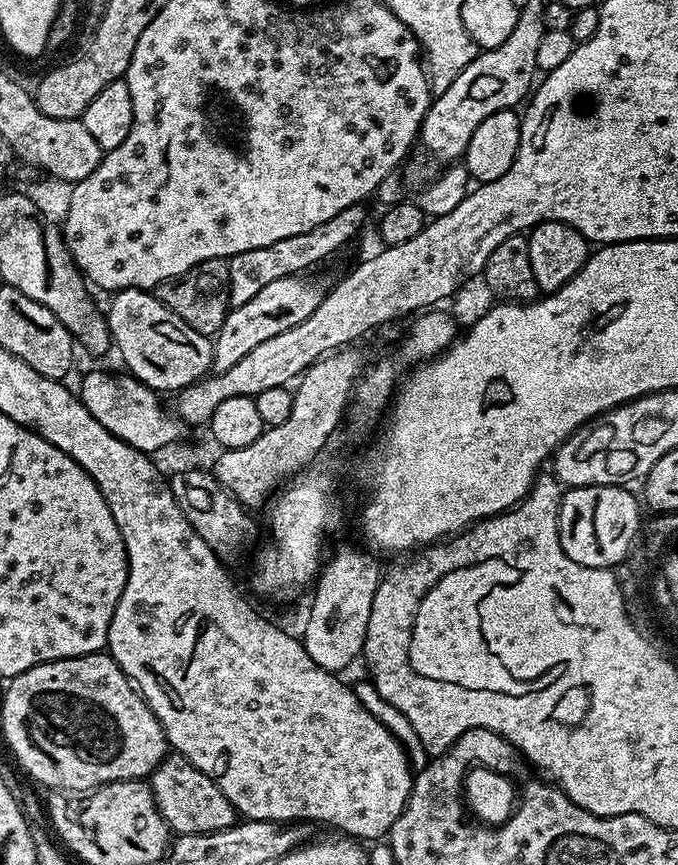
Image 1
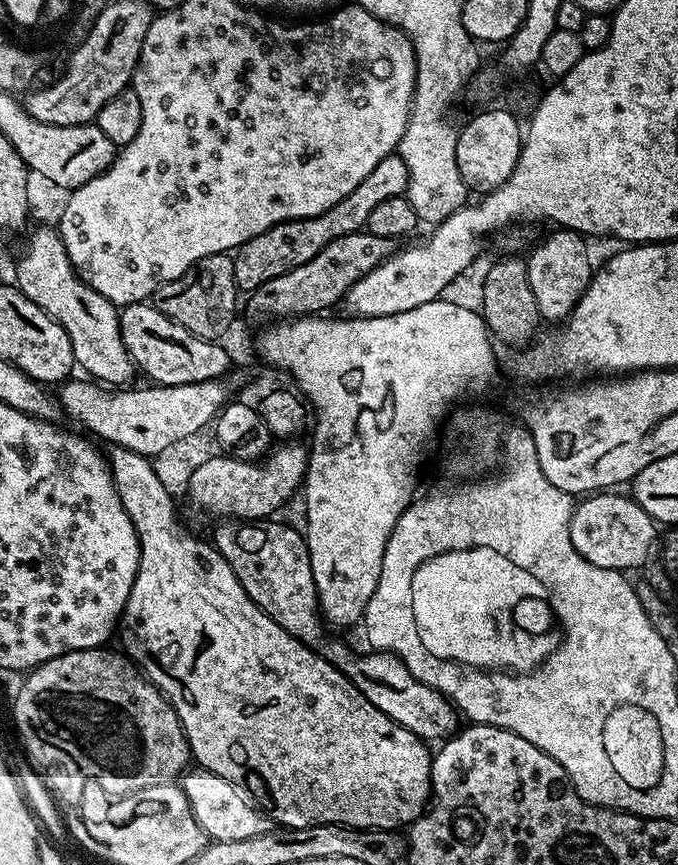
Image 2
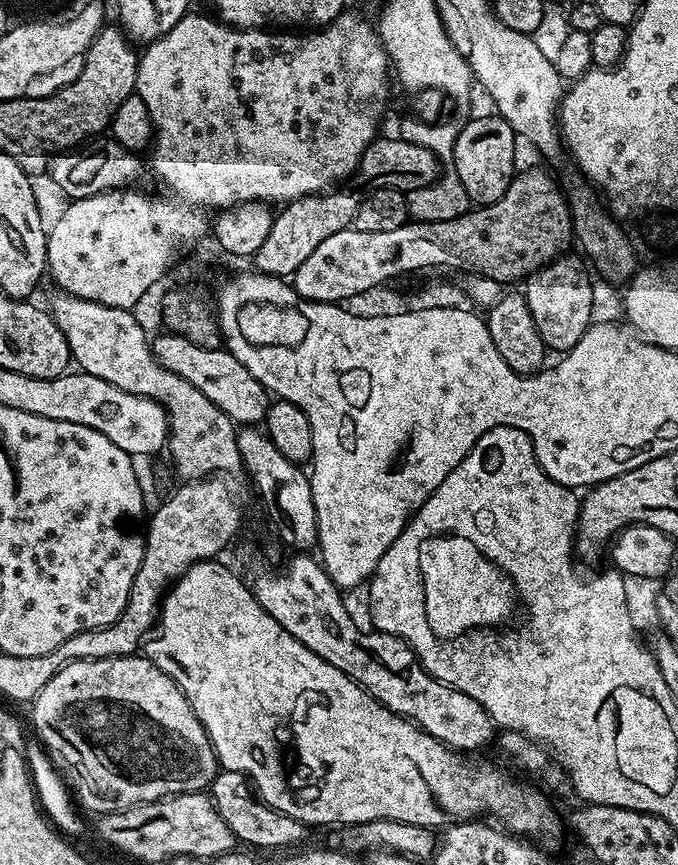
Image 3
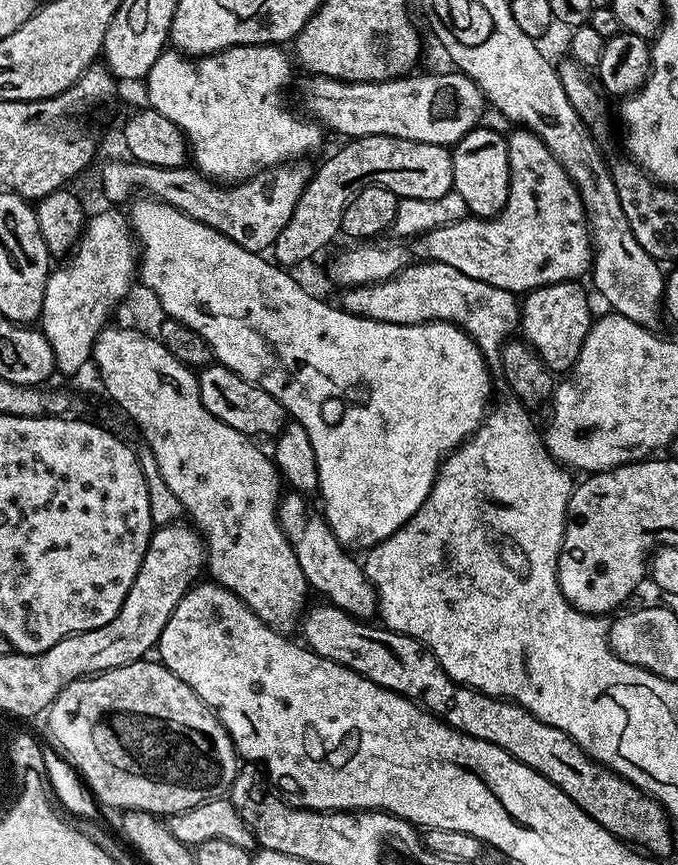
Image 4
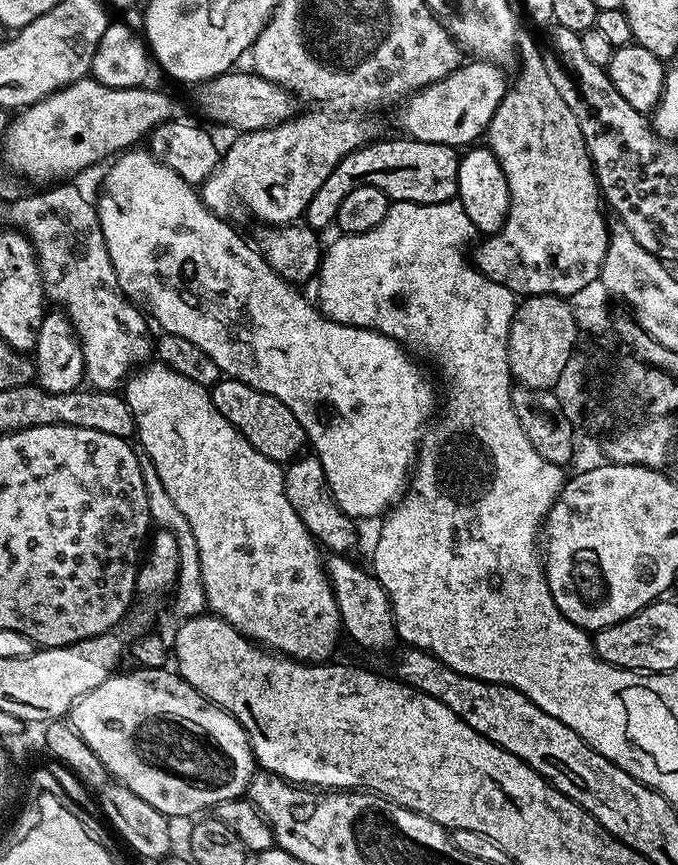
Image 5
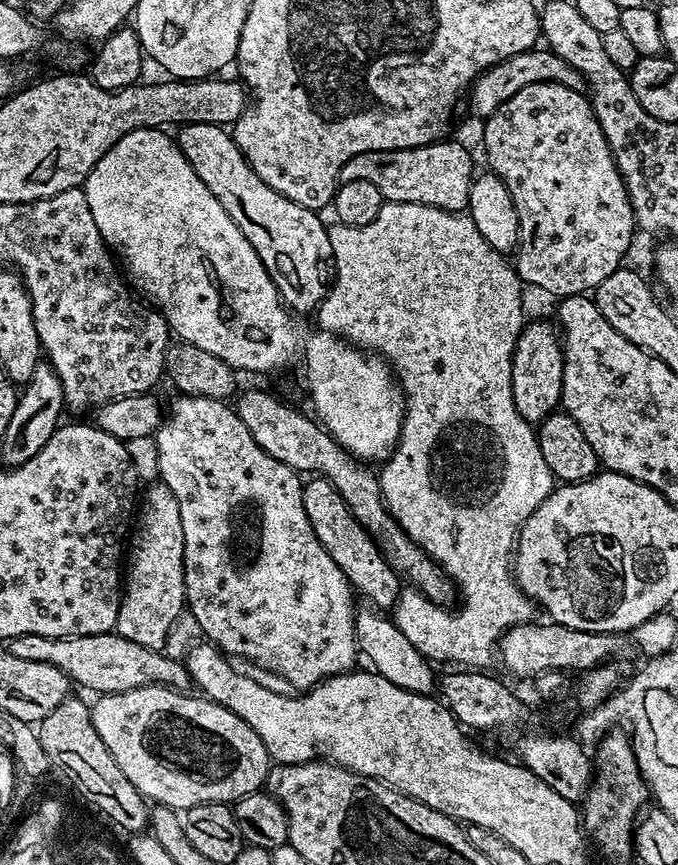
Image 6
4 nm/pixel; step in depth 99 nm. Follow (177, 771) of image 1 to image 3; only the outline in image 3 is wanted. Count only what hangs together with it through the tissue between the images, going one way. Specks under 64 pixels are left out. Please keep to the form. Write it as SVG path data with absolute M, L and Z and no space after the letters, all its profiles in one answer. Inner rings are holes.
M217 771L212 780L210 795L216 804L218 814L222 814L226 826L230 826L230 830L241 845L251 846L253 849L284 848L287 844L298 843L306 832L306 826L302 821L282 815L257 798L250 787L248 777L243 776L241 772Z

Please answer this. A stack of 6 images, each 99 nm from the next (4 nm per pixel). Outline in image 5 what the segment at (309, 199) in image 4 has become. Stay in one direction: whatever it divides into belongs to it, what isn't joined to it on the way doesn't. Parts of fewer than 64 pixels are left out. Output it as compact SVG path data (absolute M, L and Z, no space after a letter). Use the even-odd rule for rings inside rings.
M431 134L421 135L421 140L393 139L387 144L362 149L346 158L326 182L319 203L329 210L339 208L342 198L354 186L378 186L389 201L413 200L423 204L445 204L459 200L462 190L462 170L466 159L465 145L459 140Z

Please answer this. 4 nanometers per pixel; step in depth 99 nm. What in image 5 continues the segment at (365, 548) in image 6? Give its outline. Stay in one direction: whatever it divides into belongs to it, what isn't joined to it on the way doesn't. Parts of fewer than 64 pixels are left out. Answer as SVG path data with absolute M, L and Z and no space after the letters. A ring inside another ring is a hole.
M301 454L295 460L287 461L284 468L284 485L286 498L290 498L290 506L294 506L294 514L306 526L308 535L323 549L332 554L344 554L356 544L357 521L347 516L338 506L334 494L328 485L326 470L322 470L322 462L314 454Z

